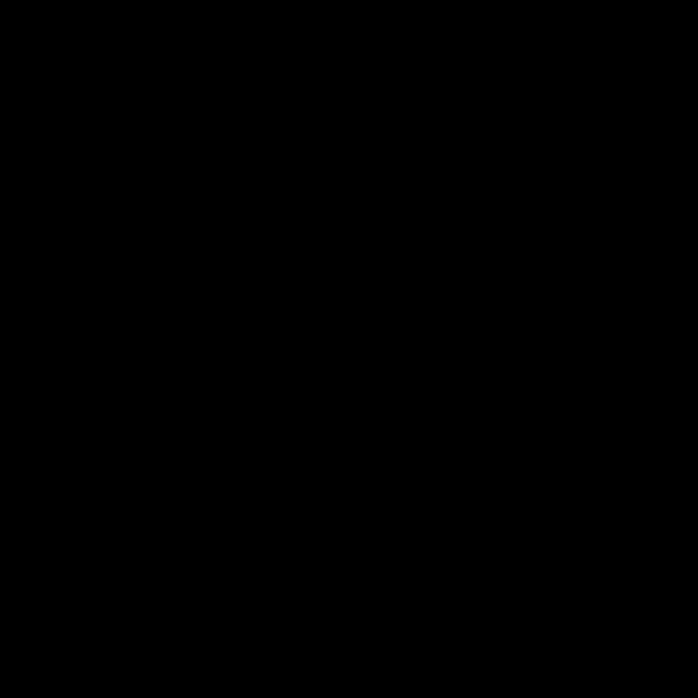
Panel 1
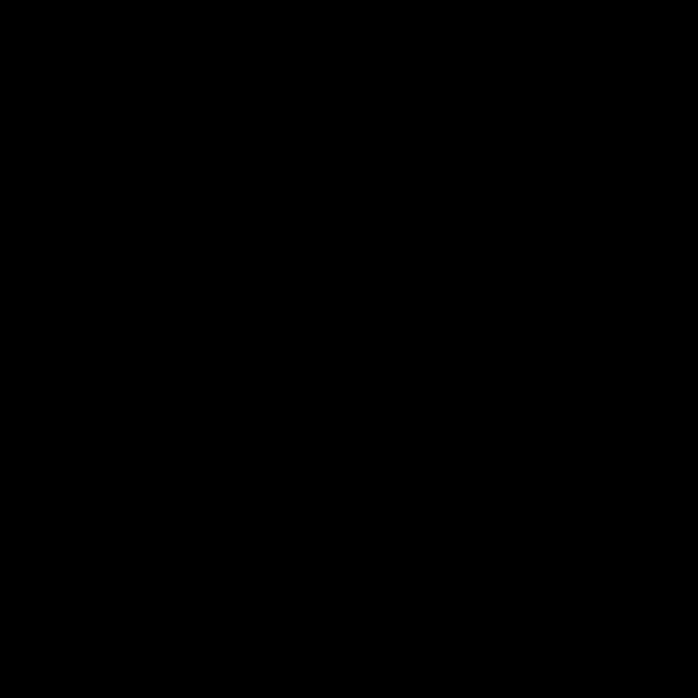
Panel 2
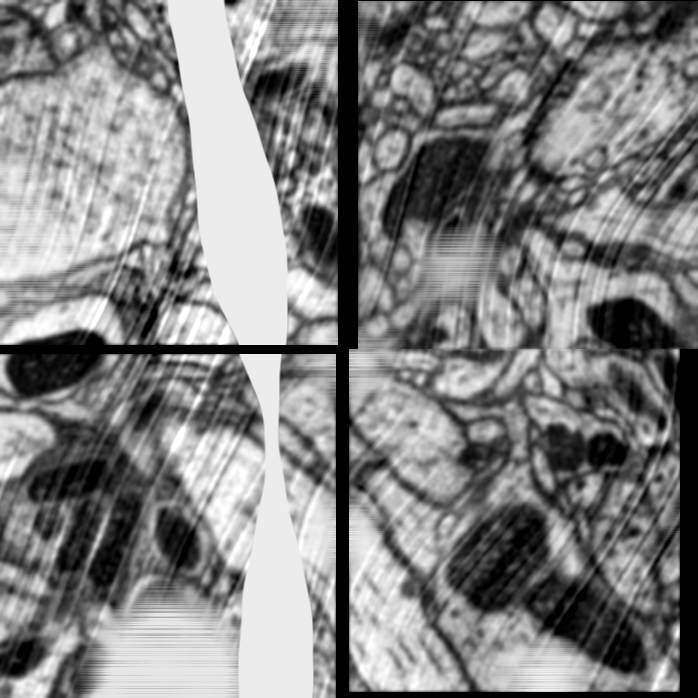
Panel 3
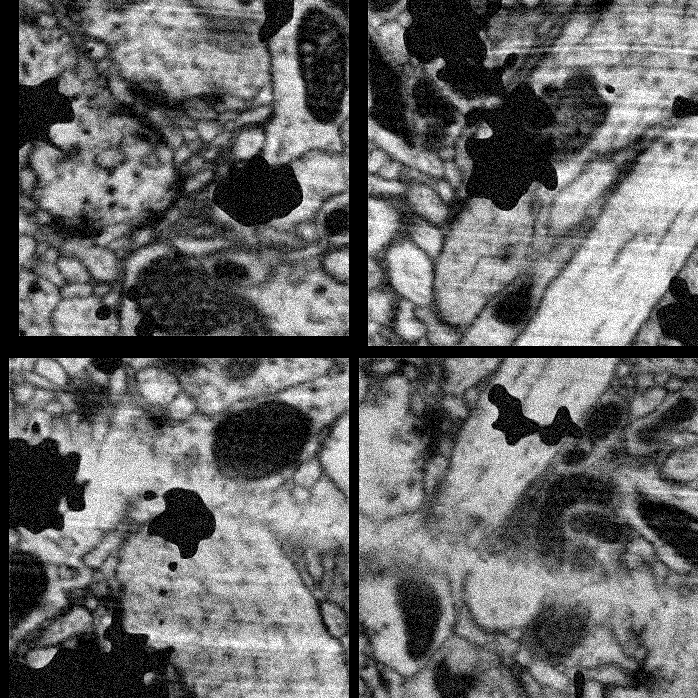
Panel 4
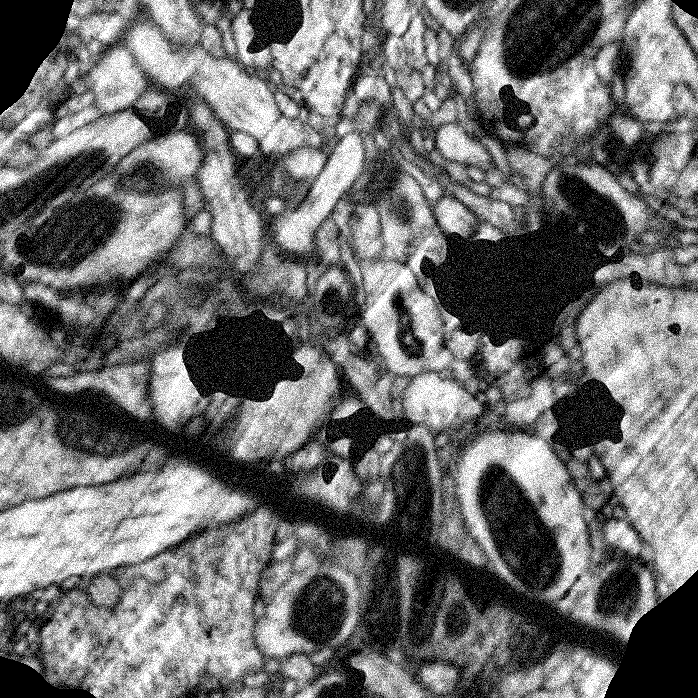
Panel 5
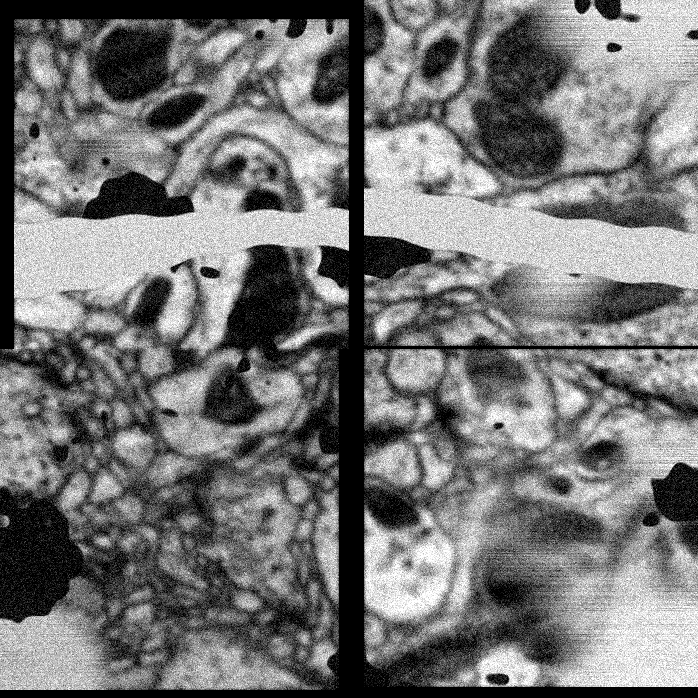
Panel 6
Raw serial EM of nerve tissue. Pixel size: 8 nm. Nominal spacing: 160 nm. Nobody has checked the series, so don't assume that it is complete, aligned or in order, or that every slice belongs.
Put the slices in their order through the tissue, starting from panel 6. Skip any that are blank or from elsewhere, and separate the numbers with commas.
6, 5, 3, 4

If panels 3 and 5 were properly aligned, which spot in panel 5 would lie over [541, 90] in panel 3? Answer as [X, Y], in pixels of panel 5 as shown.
[362, 70]

